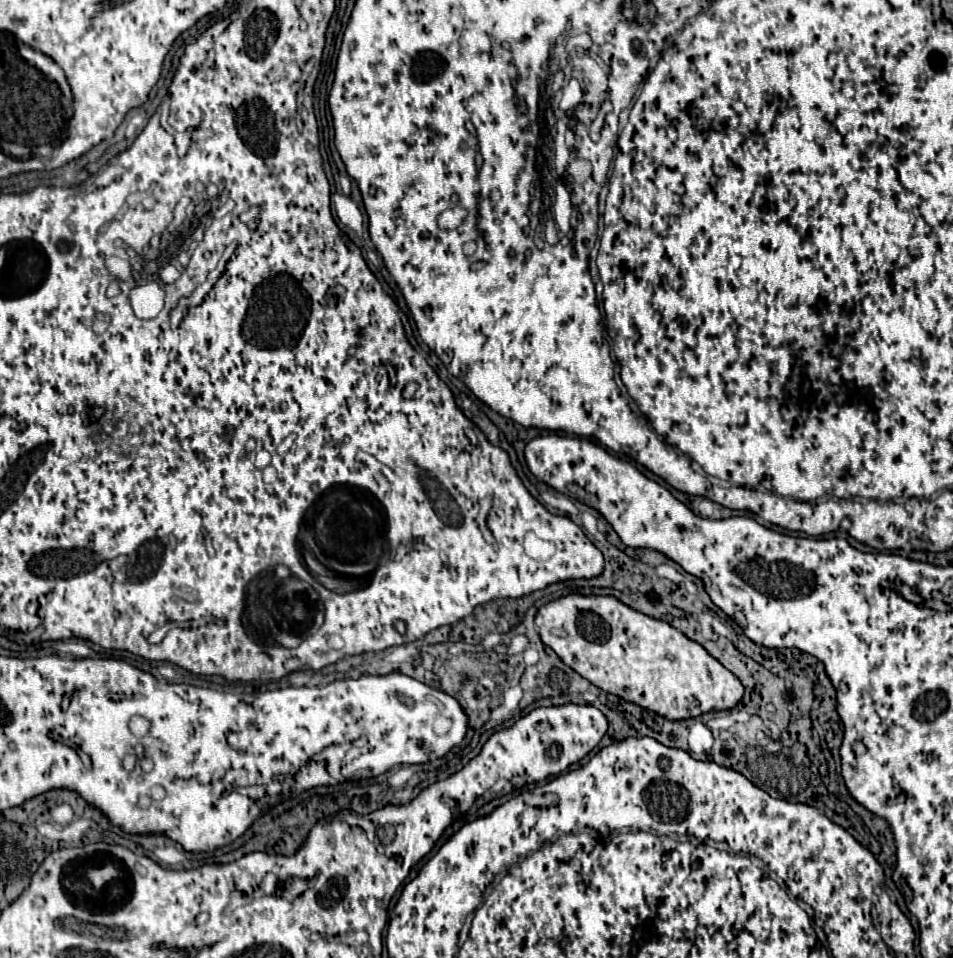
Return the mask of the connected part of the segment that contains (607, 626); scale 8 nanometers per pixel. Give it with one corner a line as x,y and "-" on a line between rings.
570,594
548,602
536,614
536,628
546,646
550,646
566,666
600,690
620,696
630,704
638,704
666,720
688,720
714,710
732,710
744,696
742,682
712,658
698,642
688,640
670,624
640,614
612,596
580,596

